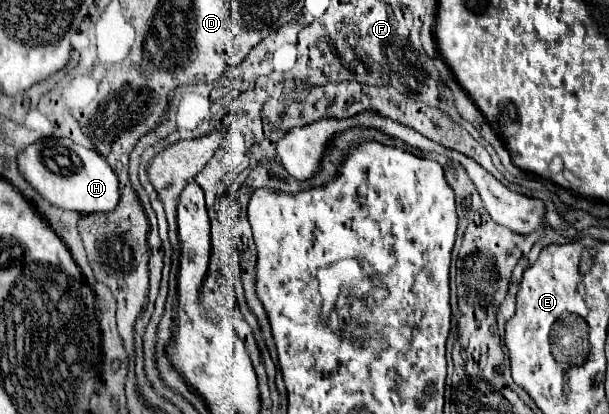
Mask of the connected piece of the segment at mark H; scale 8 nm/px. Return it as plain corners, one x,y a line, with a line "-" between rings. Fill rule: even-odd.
43,138
27,146
17,156
17,168
23,180
55,208
93,214
111,212
119,204
119,182
111,166
95,150
79,146
69,138

